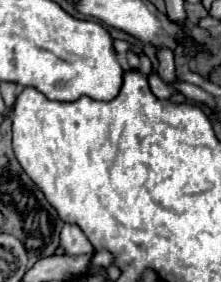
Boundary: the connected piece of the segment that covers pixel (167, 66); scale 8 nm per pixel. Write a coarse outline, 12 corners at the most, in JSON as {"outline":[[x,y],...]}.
{"outline":[[159,49],[157,73],[167,85],[179,81],[173,51]]}

